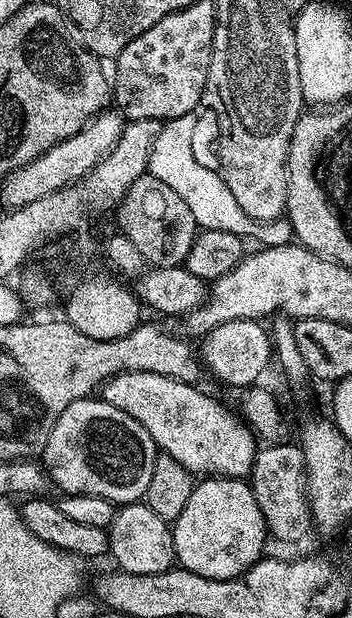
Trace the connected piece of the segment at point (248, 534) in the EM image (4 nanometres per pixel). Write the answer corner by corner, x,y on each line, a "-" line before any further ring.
200,478
191,488
189,501
185,501
185,509
181,509
181,513
174,519
171,536
178,566
184,571
192,571
210,579
235,579
243,575
258,559
264,558
263,546
269,542
266,522
246,478

